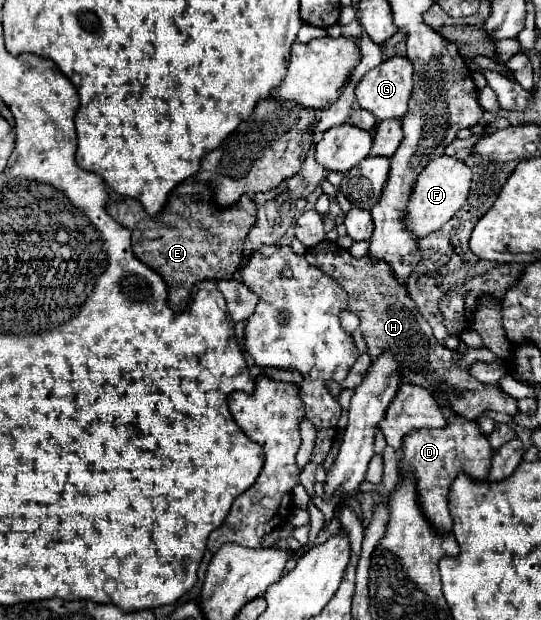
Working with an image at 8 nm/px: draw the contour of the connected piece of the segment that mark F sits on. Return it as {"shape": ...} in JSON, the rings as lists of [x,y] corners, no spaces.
{"shape":[[[436,157],[434,161],[430,161],[422,169],[412,187],[406,207],[406,217],[402,221],[402,225],[406,225],[406,231],[410,231],[416,239],[424,239],[430,233],[438,231],[464,205],[470,191],[470,181],[472,181],[472,171],[464,161],[452,157]]]}

